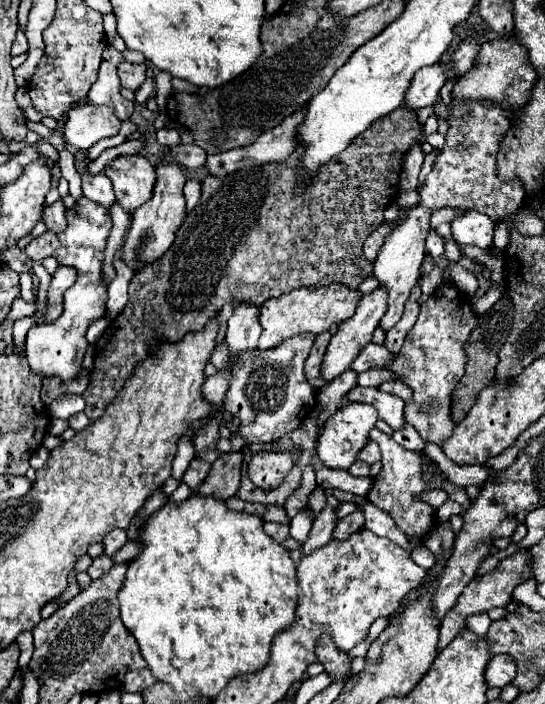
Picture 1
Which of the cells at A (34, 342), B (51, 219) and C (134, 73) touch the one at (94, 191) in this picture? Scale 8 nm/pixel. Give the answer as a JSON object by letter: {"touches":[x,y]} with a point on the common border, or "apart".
{"A":{"touches":[96,203]},"B":"apart","C":"apart"}

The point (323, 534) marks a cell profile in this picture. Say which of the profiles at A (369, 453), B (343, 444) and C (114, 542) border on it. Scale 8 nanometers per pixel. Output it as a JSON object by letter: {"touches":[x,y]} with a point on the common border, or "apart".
{"A":"apart","B":"apart","C":"apart"}

